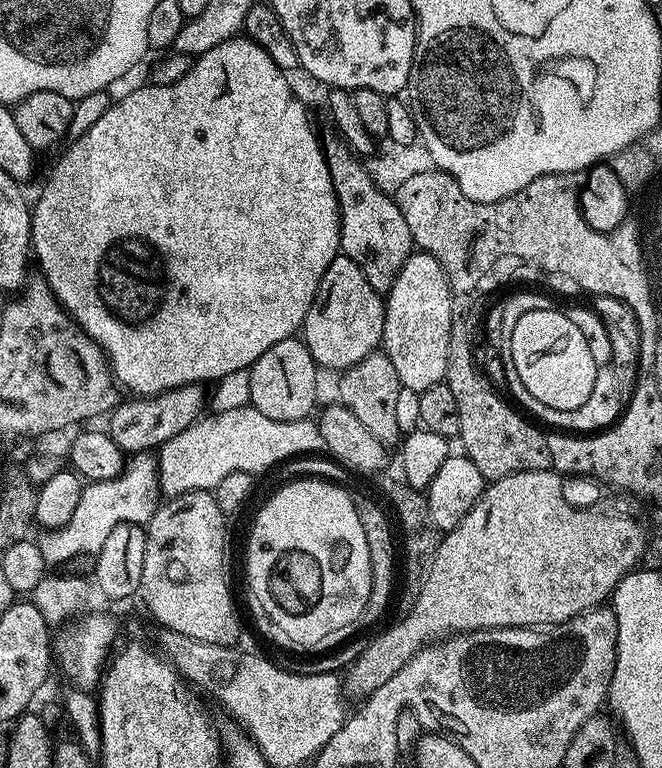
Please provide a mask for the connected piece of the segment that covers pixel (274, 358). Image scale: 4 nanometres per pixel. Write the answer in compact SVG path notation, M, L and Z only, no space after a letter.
M291 336L282 342L274 342L274 346L270 346L262 358L253 362L250 369L251 407L266 414L266 418L274 418L278 422L309 419L317 407L316 372L318 365L303 339Z

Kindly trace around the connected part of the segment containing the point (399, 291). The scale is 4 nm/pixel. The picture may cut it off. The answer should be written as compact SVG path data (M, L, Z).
M413 251L406 258L402 270L398 270L398 278L386 293L384 305L384 339L382 351L394 362L394 370L398 373L401 388L409 388L422 393L430 390L430 386L444 383L446 374L446 350L450 350L450 318L452 317L452 291L443 266L429 252Z

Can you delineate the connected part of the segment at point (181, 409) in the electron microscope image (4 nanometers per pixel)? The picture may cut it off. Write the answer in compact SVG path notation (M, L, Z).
M187 384L186 386L178 386L174 390L166 390L157 396L128 398L125 404L124 401L117 403L107 417L107 420L109 420L106 431L109 438L125 454L148 454L159 449L161 444L170 442L170 438L182 434L182 430L189 428L192 421L200 419L205 408L205 385Z

